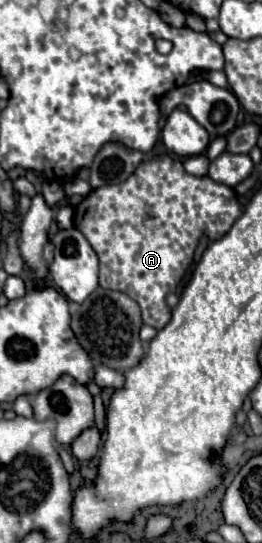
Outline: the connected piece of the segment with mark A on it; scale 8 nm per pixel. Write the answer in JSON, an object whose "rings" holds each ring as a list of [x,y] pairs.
{"rings":[[[158,156],[150,162],[140,164],[128,180],[92,190],[76,206],[74,226],[88,238],[90,246],[100,258],[100,286],[128,294],[142,308],[144,324],[162,330],[170,320],[166,294],[174,292],[184,278],[184,272],[194,260],[200,236],[208,234],[210,240],[224,236],[240,214],[242,210],[232,188],[212,182],[208,176],[190,176],[184,172],[178,160],[170,156]]]}

